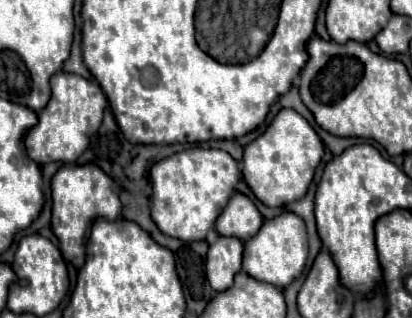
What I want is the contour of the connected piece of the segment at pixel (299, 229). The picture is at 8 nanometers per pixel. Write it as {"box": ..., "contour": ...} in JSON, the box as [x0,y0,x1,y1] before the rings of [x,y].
{"box":[243,211,307,289],"contour":[[[285,211],[273,219],[265,219],[259,233],[245,243],[243,271],[259,281],[267,281],[267,283],[283,289],[301,275],[301,271],[305,267],[305,259],[307,259],[305,223],[299,215]]]}

